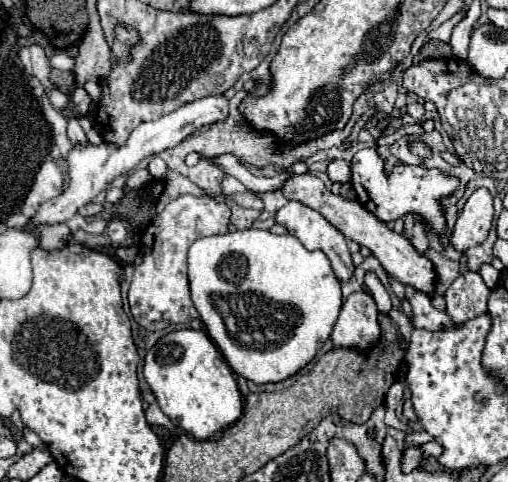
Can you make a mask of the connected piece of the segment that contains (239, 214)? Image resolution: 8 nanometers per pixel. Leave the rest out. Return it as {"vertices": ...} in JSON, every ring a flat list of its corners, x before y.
{"vertices":[[231,202,231,224,237,230,245,230,253,226,253,220,259,216,257,210,245,210,241,206,237,206,235,202]]}

